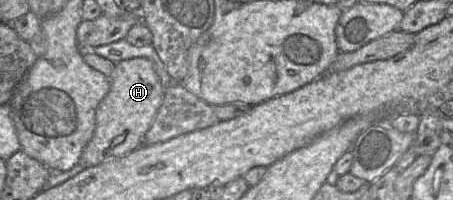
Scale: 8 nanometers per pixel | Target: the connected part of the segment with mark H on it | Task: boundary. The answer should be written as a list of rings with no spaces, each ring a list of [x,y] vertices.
[[[131,58],[115,63],[109,77],[110,90],[96,110],[94,134],[82,151],[80,163],[85,168],[120,158],[137,149],[160,108],[165,89],[150,60]]]

